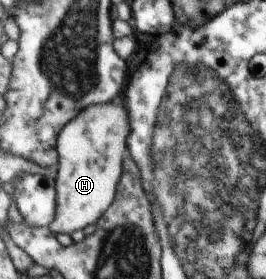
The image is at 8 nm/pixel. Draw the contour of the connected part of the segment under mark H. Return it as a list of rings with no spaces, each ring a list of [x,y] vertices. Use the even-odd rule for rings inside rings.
[[[122,97],[111,102],[85,106],[80,113],[60,131],[56,151],[60,154],[55,179],[56,213],[48,230],[70,234],[85,225],[95,224],[113,201],[118,179],[121,175],[123,151],[129,131],[127,110]]]

